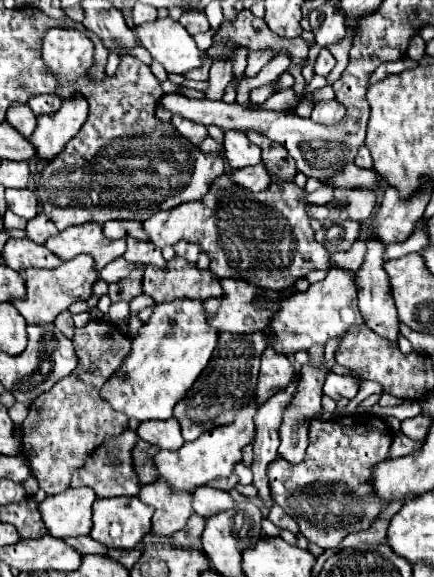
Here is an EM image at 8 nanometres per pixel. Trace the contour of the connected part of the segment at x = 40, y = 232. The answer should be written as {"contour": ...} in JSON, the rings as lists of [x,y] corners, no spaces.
{"contour":[[[39,214],[39,216],[35,216],[33,220],[27,222],[25,232],[27,232],[27,238],[29,238],[29,240],[33,240],[33,242],[37,242],[37,244],[43,244],[47,238],[55,236],[59,230],[57,230],[57,226],[53,224],[53,220],[49,220],[47,214]]]}

